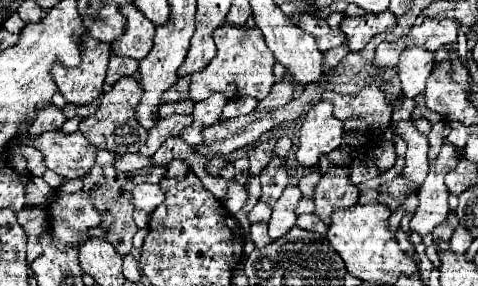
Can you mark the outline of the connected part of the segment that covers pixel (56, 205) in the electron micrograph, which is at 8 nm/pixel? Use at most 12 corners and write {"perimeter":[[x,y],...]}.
{"perimeter":[[58,192],[48,208],[60,250],[80,246],[100,212],[84,192]]}

